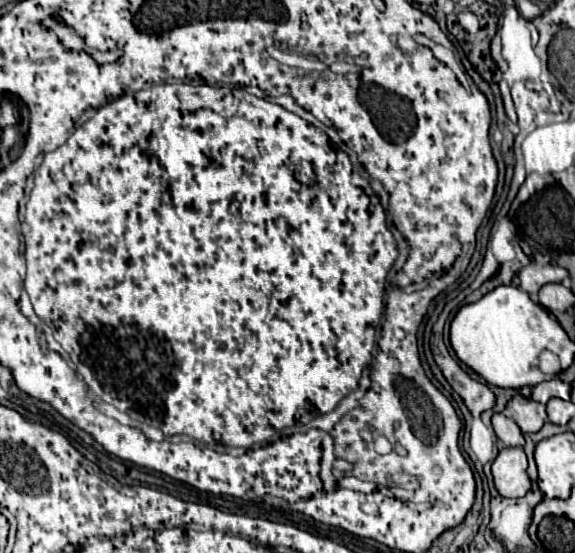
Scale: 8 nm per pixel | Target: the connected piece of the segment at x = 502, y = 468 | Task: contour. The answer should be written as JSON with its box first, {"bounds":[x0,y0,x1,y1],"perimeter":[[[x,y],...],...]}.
{"bounds":[492,448,530,498],"perimeter":[[[504,448],[504,450],[500,450],[500,454],[492,462],[494,486],[500,492],[500,496],[504,496],[504,498],[522,498],[530,490],[530,478],[526,474],[526,468],[528,468],[528,462],[526,462],[526,454],[524,454],[522,448]]]}

